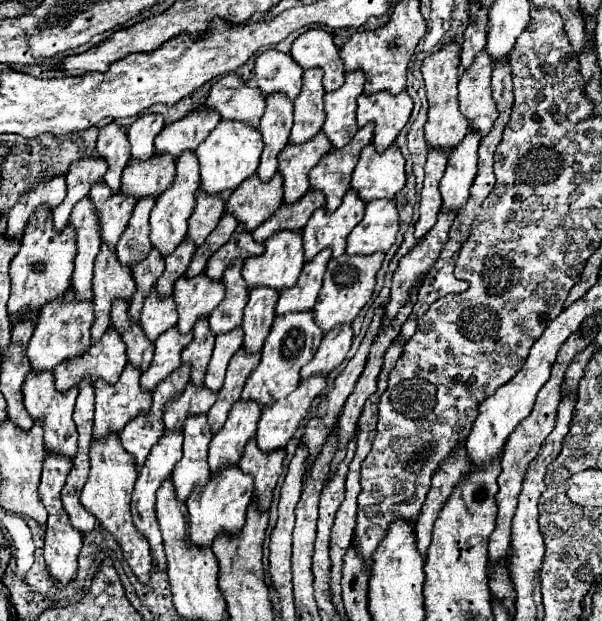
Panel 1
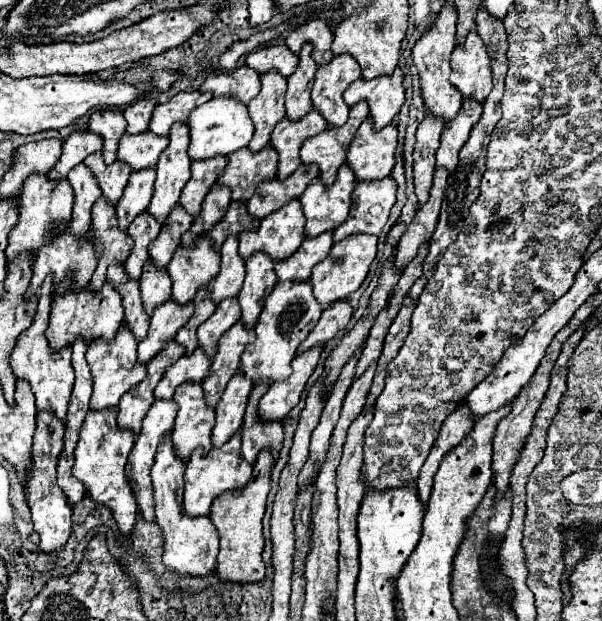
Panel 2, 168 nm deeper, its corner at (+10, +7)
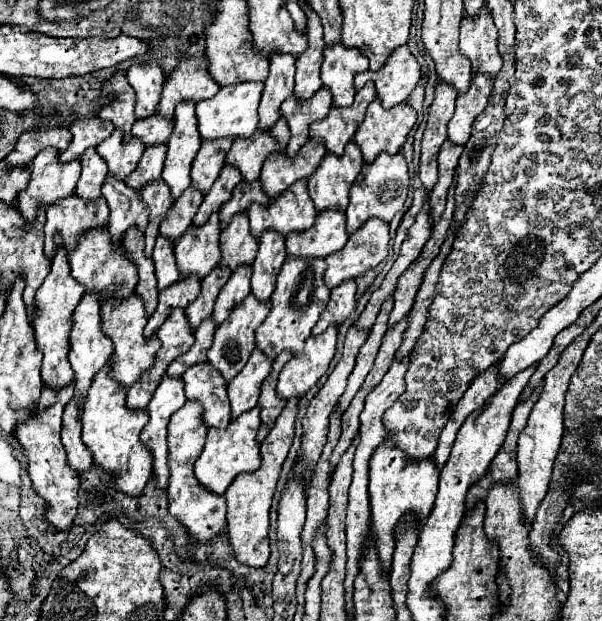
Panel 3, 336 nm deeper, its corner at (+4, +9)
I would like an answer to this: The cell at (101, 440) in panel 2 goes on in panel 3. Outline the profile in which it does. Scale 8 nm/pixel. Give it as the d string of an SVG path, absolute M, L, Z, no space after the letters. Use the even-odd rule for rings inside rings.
M110 361L100 371L100 375L94 377L94 383L92 383L90 391L88 391L88 399L86 399L84 409L82 409L82 425L84 425L82 427L82 441L88 447L88 451L92 453L92 461L114 477L116 491L122 491L122 493L126 493L130 497L140 497L140 493L144 491L144 485L152 477L152 455L140 443L140 437L138 437L142 427L148 423L148 411L130 411L126 407L126 391L124 391L124 387L120 387L120 383L106 377L108 369L110 369Z

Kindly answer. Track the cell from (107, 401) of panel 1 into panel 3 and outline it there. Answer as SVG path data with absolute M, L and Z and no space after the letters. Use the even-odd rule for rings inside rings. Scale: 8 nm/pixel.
M130 295L128 299L104 299L102 303L102 329L104 335L108 335L114 343L114 353L112 353L112 369L108 377L118 381L124 389L130 389L134 383L142 379L152 369L154 355L160 349L160 341L154 335L152 339L144 339L142 329L146 325L146 313L144 313L144 303L138 295Z

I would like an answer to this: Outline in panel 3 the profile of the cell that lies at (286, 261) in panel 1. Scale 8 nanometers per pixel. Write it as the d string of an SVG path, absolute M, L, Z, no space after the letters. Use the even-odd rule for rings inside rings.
M298 181L268 207L252 203L252 207L248 209L248 217L250 231L256 239L268 229L280 233L282 237L288 237L290 233L310 229L316 219L316 209L308 195L306 181Z

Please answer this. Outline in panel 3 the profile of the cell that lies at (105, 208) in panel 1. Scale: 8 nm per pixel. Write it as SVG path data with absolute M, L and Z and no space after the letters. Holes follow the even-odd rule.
M114 131L108 139L104 139L100 143L100 147L96 147L98 155L106 161L108 171L112 177L116 179L126 179L138 165L142 153L144 153L144 145L138 139L130 139L130 143L122 143L122 131Z

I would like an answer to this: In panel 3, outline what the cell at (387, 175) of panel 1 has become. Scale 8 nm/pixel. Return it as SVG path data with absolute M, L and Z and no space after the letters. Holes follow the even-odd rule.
M378 99L368 105L364 123L354 135L354 143L360 147L364 161L372 163L380 153L396 155L404 145L410 129L416 123L416 113L406 103L384 109Z

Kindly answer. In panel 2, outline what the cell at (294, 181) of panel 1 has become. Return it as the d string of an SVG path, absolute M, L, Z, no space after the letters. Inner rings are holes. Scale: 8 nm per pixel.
M312 109L308 115L304 115L298 121L290 121L288 117L278 121L276 129L272 131L272 139L270 139L272 147L280 155L278 175L276 175L278 179L290 177L298 169L298 165L302 163L302 159L298 155L302 141L312 137L312 135L318 135L326 127L328 127L326 119L316 109Z

